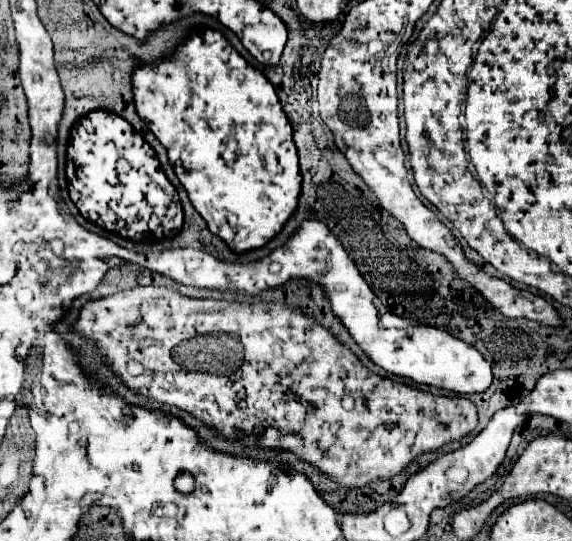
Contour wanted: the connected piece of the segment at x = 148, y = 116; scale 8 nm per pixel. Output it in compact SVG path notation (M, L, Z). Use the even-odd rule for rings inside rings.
M200 27L200 31L190 31L184 37L184 41L174 51L166 53L158 63L136 65L136 69L132 71L132 91L134 91L134 105L136 105L136 111L140 113L140 119L148 125L148 129L166 147L168 159L172 163L172 169L174 169L176 177L180 179L180 183L188 191L188 197L190 197L192 205L204 217L208 229L214 235L218 235L222 241L226 241L228 247L232 247L236 253L244 253L248 249L262 247L266 241L270 241L282 229L286 219L294 213L294 209L298 205L298 193L300 193L302 177L300 177L300 169L298 169L298 155L296 155L296 147L294 147L294 141L292 141L290 121L286 119L286 115L282 111L282 105L278 101L278 95L276 95L272 83L264 77L264 73L254 69L252 65L248 65L220 31Z

